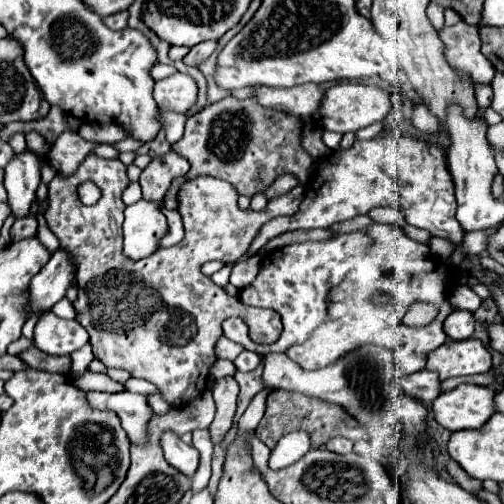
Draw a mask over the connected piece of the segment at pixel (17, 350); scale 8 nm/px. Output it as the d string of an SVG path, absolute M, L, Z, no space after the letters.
M21 336L19 340L15 340L15 342L11 342L11 346L9 346L9 350L7 350L7 354L11 354L11 356L19 356L21 352L25 352L25 350L29 350L33 346L33 340L29 340L29 338L25 338L25 336Z

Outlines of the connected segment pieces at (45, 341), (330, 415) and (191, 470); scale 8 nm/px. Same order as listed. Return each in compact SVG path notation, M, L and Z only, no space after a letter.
M53 312L43 314L35 326L35 346L45 354L73 354L87 342L89 334L77 320L63 320Z
M273 390L267 396L267 404L265 404L265 414L259 422L257 428L257 436L263 440L263 444L267 444L271 450L277 446L279 438L283 438L289 432L297 432L303 430L311 436L311 448L321 448L327 444L327 440L343 436L349 440L365 440L365 428L359 426L359 422L355 422L355 418L347 416L347 412L339 410L339 406L329 406L327 402L319 402L315 398L307 398L301 394L291 394L287 390Z
M171 432L163 434L161 442L163 442L165 460L175 470L179 470L181 474L185 474L185 476L191 478L197 472L197 466L199 466L199 452L193 446L187 446L185 442L181 442L179 436L175 436Z

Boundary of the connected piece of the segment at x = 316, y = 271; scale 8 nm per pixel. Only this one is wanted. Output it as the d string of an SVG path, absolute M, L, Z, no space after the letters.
M353 232L353 234L337 234L331 236L329 240L319 240L319 242L289 244L273 252L275 260L261 260L257 278L239 292L239 300L247 306L273 308L275 312L279 312L283 320L281 338L273 344L259 346L249 340L247 325L239 317L231 317L223 322L223 334L229 340L235 342L241 340L239 344L245 346L245 350L257 352L259 356L265 356L269 352L285 352L289 346L305 342L311 330L315 330L315 326L319 326L325 320L329 290L345 280L345 276L355 268L355 262L361 256L365 256L371 246L373 240L367 234Z

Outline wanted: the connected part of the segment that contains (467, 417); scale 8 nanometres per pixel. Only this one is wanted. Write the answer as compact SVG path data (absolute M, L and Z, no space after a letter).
M461 384L451 392L443 392L431 406L435 420L451 432L481 428L495 412L491 406L493 392L493 388L475 384Z

